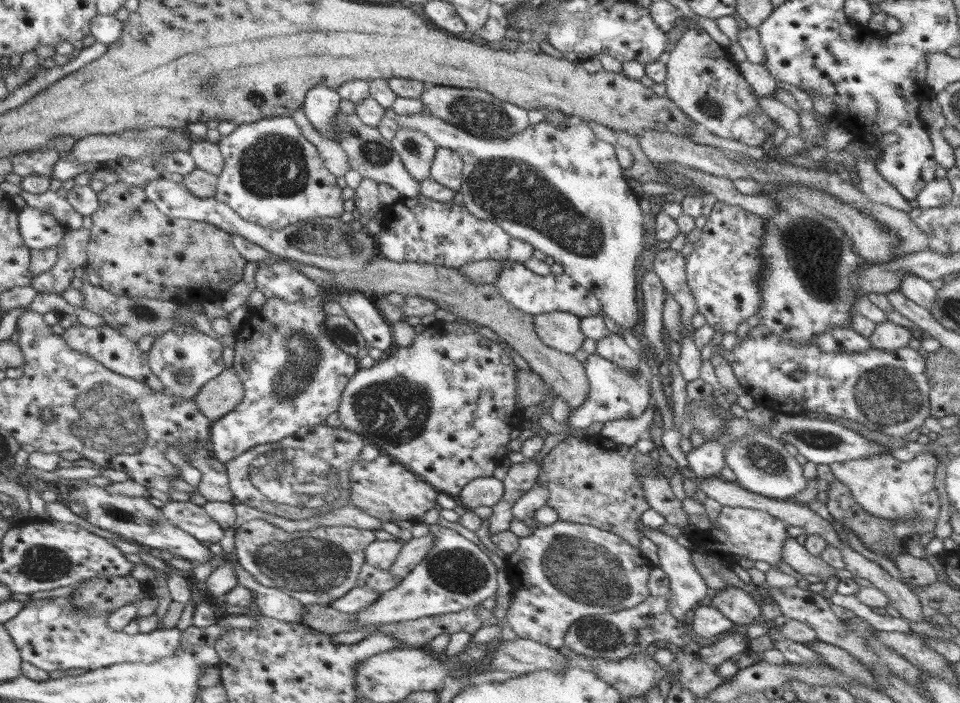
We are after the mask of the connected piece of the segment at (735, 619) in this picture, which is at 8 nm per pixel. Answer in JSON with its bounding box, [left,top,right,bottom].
[707,586,765,625]

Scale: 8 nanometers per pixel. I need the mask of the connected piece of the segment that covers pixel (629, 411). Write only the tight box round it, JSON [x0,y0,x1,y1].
[566,353,651,430]

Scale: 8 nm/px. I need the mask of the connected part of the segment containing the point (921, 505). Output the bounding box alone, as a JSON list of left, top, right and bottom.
[830,453,940,540]

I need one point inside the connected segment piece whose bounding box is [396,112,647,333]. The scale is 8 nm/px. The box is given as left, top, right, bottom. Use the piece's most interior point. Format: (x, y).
(561, 190)

